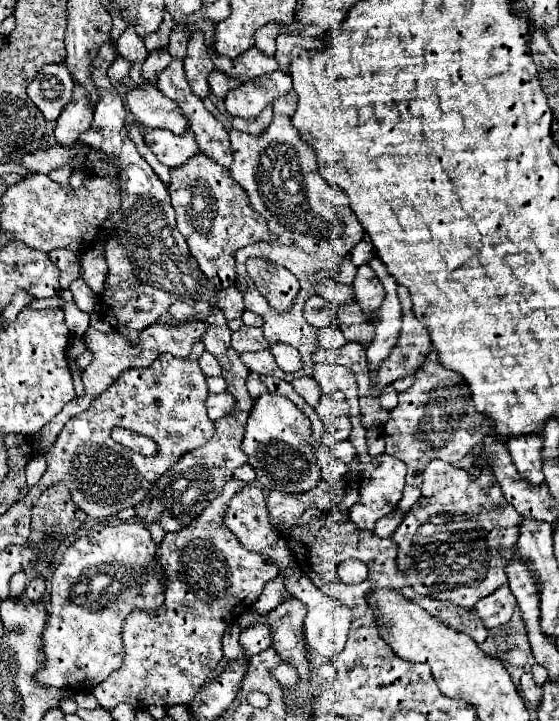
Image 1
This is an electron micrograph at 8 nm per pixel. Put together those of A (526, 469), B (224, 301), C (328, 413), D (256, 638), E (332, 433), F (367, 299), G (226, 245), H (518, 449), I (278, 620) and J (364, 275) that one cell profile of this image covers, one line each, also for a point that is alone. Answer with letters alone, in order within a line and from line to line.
A H
B
C E
D
F J
G
I

